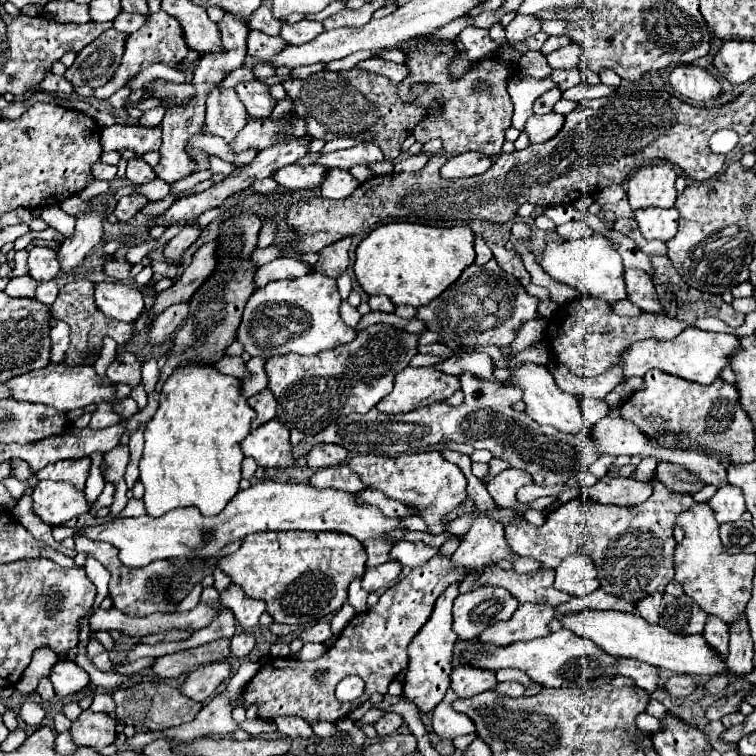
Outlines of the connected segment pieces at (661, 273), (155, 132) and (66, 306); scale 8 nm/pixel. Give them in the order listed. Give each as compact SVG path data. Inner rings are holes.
M652 256L650 260L652 260L652 268L656 270L652 282L656 286L656 292L658 292L658 298L660 298L660 304L662 304L662 312L664 314L674 316L674 318L680 318L684 322L694 322L698 318L714 316L714 318L726 322L732 328L738 328L738 326L744 324L744 314L736 312L730 304L726 304L720 294L706 294L706 292L692 290L690 286L686 286L682 282L682 278L676 274L676 268L672 266L672 262L670 262L668 256ZM698 314L704 314L704 316L698 316Z
M114 124L103 128L100 135L103 151L134 150L142 156L152 150L160 150L160 128L146 128L140 124Z
M76 278L68 284L64 284L58 292L56 302L52 304L52 316L62 318L70 324L70 350L66 352L66 358L62 364L94 364L94 360L98 358L98 352L102 350L102 340L106 336L110 336L112 340L116 340L118 344L126 342L132 334L132 324L124 324L124 322L116 322L110 320L106 316L102 316L94 304L94 282L86 280L86 278Z

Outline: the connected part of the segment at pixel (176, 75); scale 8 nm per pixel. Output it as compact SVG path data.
M158 63L142 70L136 76L130 79L129 87L131 91L143 89L144 85L153 79L165 79L175 83L183 83L185 81L185 75L179 71L175 71L165 64Z

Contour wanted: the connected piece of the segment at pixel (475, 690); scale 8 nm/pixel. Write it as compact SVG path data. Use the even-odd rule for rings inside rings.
M460 666L450 676L450 688L460 698L472 698L486 690L494 690L496 674L492 670L480 670L470 666Z

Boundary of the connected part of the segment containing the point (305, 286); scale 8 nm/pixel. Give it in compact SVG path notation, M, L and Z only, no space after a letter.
M316 272L294 280L268 282L268 286L254 290L250 296L236 340L244 344L244 350L250 356L262 356L266 360L290 352L310 356L332 350L356 338L356 330L346 326L338 314L340 302L336 280Z

